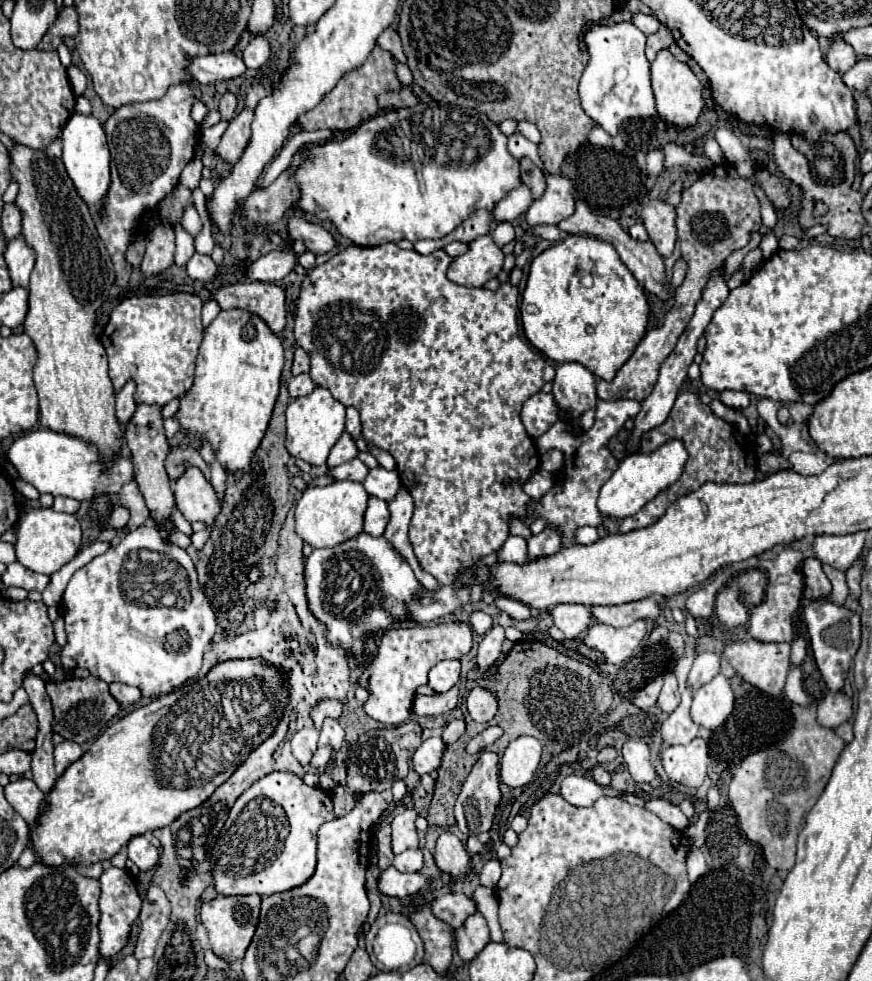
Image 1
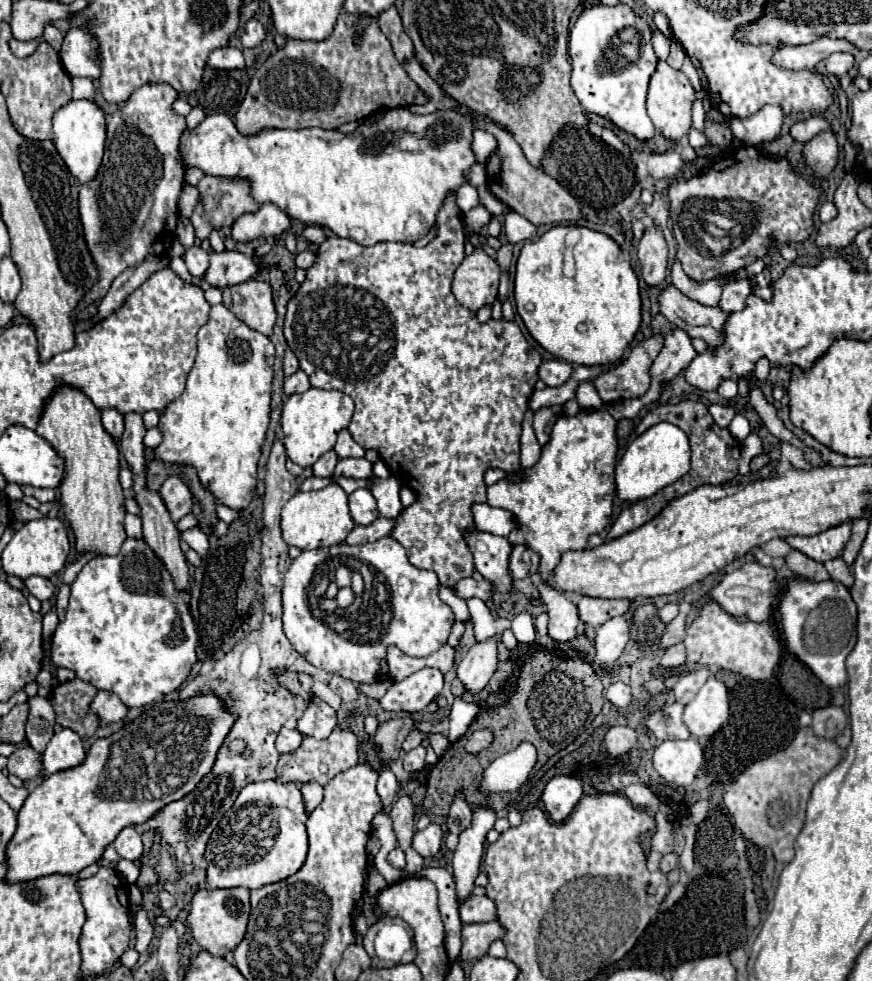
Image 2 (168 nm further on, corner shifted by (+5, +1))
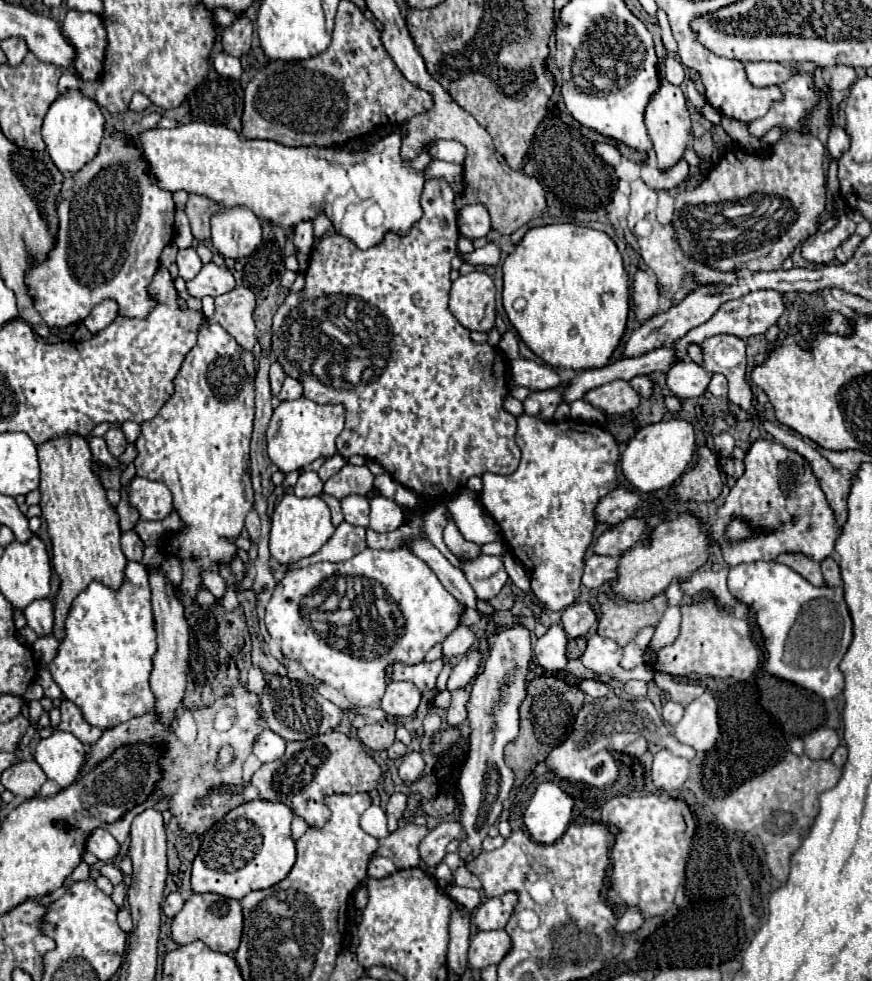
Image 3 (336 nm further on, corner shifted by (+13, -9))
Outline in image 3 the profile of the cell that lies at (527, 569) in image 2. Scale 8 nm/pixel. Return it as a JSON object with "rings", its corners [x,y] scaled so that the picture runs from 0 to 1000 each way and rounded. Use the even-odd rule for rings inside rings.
{"rings":[[[550,564],[544,570],[528,570],[528,576],[534,592],[541,596],[548,611],[569,609],[583,592],[583,584],[578,582],[576,572],[567,566]]]}

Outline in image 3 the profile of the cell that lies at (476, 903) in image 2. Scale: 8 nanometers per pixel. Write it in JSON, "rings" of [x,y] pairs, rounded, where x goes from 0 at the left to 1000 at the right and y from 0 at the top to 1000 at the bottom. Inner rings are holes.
{"rings":[[[580,910],[580,912],[573,912],[573,914],[557,916],[557,920],[553,920],[544,929],[546,945],[550,949],[555,949],[555,947],[578,947],[583,937],[587,935],[592,918],[594,918],[592,910]]]}

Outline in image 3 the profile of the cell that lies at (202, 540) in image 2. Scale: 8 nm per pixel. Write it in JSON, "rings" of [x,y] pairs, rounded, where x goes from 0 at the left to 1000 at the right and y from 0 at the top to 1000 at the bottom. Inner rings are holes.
{"rings":[[[234,584],[232,590],[234,590],[234,598],[236,598],[248,611],[255,611],[255,609],[259,607],[259,594],[257,594],[257,590],[255,590],[250,584]]]}

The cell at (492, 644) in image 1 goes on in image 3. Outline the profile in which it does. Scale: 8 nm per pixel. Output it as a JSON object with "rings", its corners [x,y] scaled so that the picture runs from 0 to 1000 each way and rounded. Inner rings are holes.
{"rings":[[[534,702],[518,704],[518,719],[511,723],[514,741],[525,741],[534,733],[534,713],[537,713]]]}

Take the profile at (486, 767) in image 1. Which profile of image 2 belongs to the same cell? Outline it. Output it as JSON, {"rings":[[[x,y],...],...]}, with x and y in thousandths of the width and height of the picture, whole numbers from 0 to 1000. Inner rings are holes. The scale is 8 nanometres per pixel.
{"rings":[[[525,806],[514,829],[514,845],[516,849],[530,849],[541,841],[541,821],[534,817],[532,806]]]}

